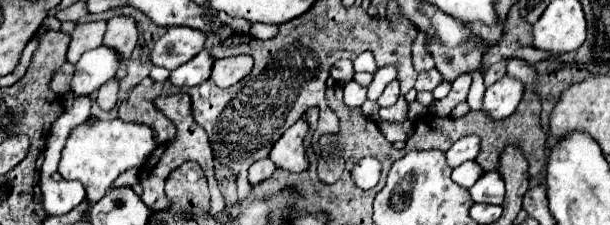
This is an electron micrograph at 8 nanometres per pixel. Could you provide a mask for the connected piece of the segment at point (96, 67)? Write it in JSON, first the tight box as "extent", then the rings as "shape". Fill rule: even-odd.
{"extent":[70,46,120,96],"shape":[[[100,46],[86,52],[74,66],[70,88],[76,96],[92,94],[98,86],[108,82],[120,68],[120,58],[114,50]]]}

